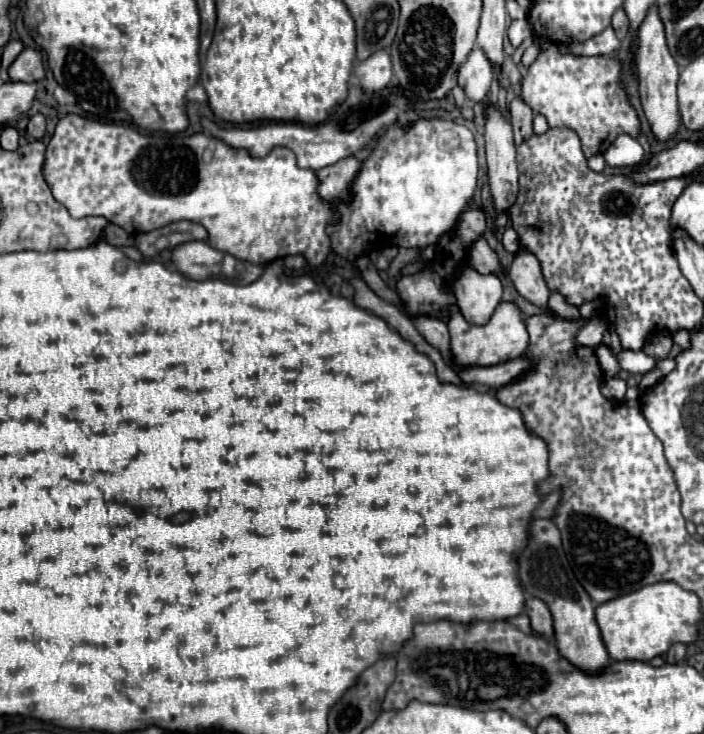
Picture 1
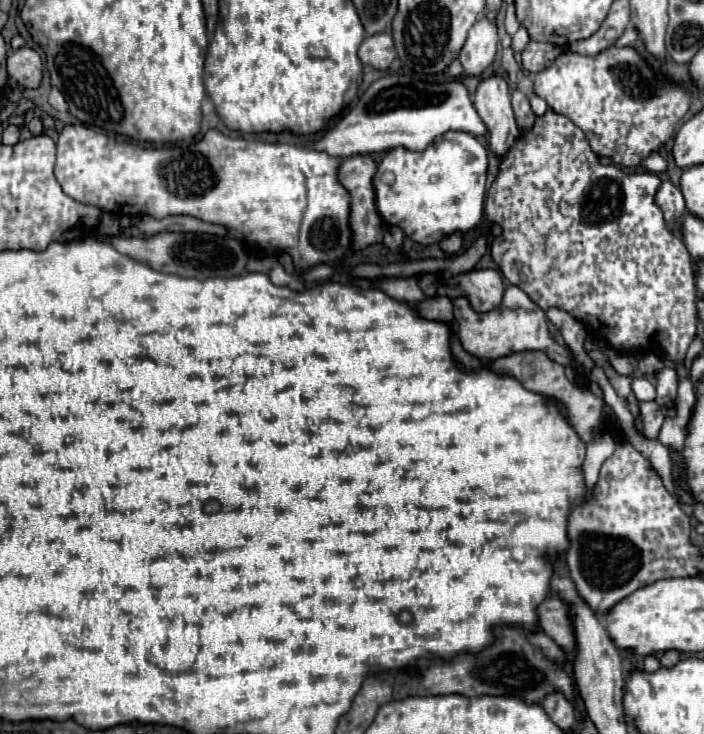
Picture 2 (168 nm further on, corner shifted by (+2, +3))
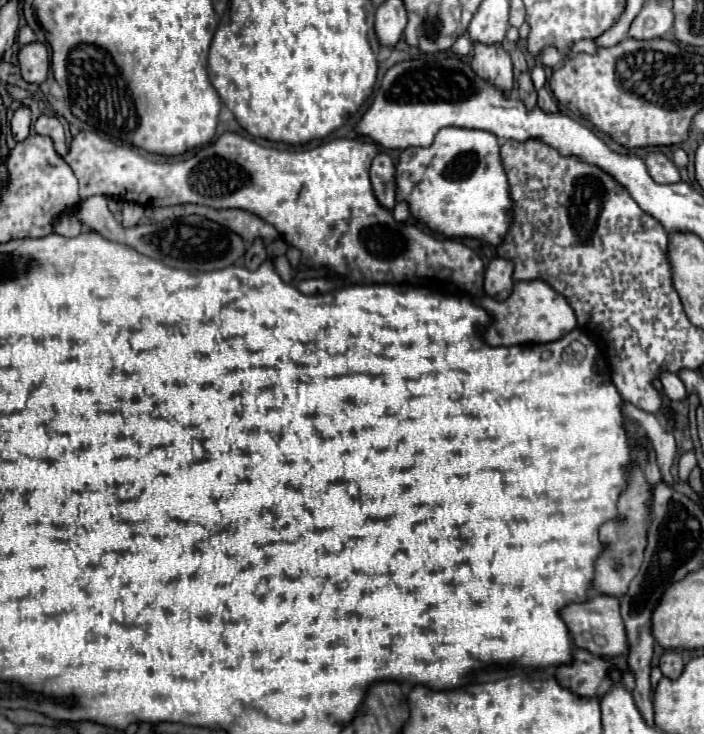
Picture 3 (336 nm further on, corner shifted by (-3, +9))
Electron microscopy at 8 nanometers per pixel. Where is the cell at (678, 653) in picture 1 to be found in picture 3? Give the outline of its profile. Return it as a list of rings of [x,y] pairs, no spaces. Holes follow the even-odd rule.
[[[664,652],[664,656],[660,658],[660,670],[670,680],[676,680],[682,674],[682,668],[684,668],[684,662],[678,652]]]

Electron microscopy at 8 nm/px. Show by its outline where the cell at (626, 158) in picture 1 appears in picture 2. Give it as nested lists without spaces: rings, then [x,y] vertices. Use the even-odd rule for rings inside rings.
[[[651,152],[647,158],[641,160],[641,166],[647,168],[649,172],[663,172],[667,168],[667,162],[657,152]]]

